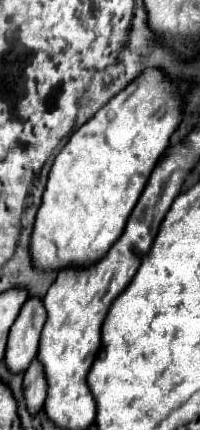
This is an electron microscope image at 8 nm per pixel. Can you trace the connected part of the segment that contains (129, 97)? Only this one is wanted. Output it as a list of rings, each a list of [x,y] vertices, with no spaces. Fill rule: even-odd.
[[[149,70],[71,134],[51,166],[43,202],[35,216],[29,240],[35,270],[89,268],[107,254],[123,234],[125,222],[179,120],[177,84],[169,82],[159,70]]]

